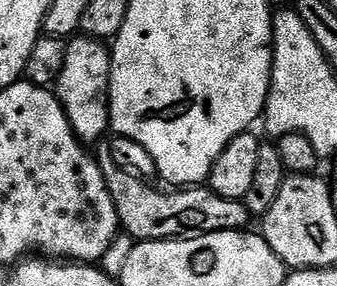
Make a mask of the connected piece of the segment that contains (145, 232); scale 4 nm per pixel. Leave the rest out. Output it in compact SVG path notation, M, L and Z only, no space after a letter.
M96 150L96 162L102 168L106 188L114 196L114 208L118 208L121 231L136 242L166 242L170 238L197 238L214 232L243 230L249 224L250 215L241 200L226 200L207 188L172 188L155 190L136 174L116 166L108 150Z

